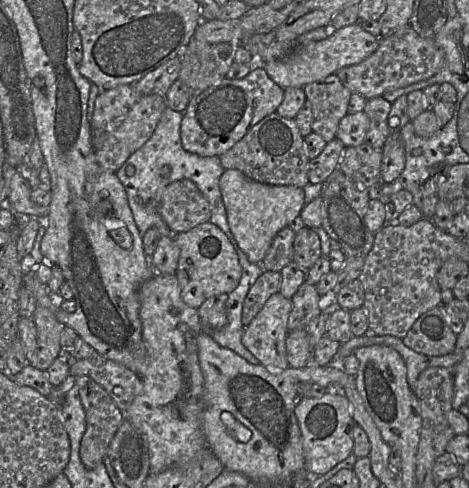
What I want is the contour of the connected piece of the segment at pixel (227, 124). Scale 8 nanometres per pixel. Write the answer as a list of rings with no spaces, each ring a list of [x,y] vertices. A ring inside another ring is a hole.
[[[256,68],[242,79],[225,77],[203,92],[194,95],[180,127],[182,147],[200,157],[220,157],[237,144],[248,131],[266,116],[275,113],[283,101],[285,89],[271,80],[263,68]]]

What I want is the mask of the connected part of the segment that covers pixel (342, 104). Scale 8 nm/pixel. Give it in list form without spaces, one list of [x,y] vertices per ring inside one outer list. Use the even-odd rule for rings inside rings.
[[[331,74],[320,81],[306,84],[303,90],[312,107],[312,132],[319,134],[326,142],[336,139],[340,120],[348,114],[351,91],[342,84],[335,74]]]

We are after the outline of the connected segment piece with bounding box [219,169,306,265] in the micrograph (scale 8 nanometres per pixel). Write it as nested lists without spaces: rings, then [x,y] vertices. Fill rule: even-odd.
[[[236,169],[223,172],[219,187],[230,231],[248,260],[254,264],[261,265],[277,233],[300,216],[306,205],[303,188],[259,183]]]

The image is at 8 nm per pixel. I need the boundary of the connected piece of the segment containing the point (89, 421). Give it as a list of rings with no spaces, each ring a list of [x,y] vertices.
[[[88,376],[74,378],[86,417],[86,430],[80,442],[79,455],[87,469],[95,469],[104,462],[110,442],[123,423],[125,415],[119,410],[106,390]]]

